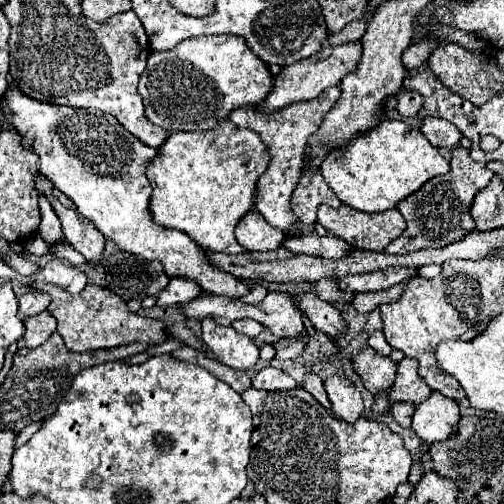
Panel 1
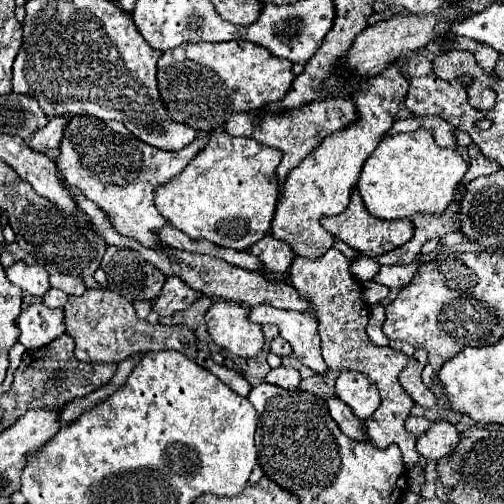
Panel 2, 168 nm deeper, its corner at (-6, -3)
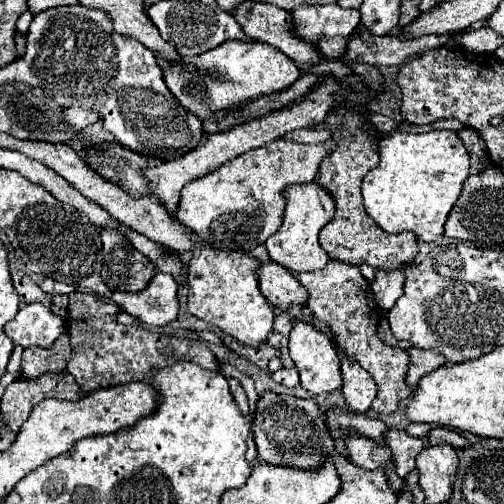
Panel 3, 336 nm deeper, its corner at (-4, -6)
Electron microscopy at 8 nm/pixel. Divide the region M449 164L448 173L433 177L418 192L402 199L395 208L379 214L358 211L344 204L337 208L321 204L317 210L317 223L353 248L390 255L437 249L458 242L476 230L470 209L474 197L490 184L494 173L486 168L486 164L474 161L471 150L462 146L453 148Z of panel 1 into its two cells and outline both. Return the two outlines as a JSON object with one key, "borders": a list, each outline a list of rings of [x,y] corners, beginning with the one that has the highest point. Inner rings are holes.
{"borders":[[[[462,146],[453,148],[449,164],[448,173],[433,177],[422,185],[418,192],[412,193],[398,203],[396,208],[400,211],[401,217],[405,219],[406,229],[400,237],[385,247],[384,252],[390,255],[400,255],[421,249],[446,247],[446,245],[462,240],[467,233],[476,230],[470,209],[474,203],[474,197],[490,184],[494,173],[486,168],[486,164],[474,161],[471,150]]],[[[321,204],[317,210],[317,223],[325,227],[329,234],[343,239],[353,248],[376,252],[384,252],[385,247],[400,237],[406,229],[405,219],[401,217],[401,213],[396,207],[379,214],[358,211],[344,204],[337,208]]]]}

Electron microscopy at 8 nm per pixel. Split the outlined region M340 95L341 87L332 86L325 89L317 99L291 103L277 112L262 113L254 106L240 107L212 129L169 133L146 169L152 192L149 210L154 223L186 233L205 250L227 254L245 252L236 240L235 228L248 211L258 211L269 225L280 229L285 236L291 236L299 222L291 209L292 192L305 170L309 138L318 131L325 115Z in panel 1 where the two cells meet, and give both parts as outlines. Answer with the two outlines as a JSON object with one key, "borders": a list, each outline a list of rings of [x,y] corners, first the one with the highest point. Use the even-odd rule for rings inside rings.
{"borders":[[[[332,86],[325,89],[317,99],[308,102],[291,103],[277,112],[262,113],[254,106],[234,109],[227,119],[234,125],[251,129],[258,133],[262,143],[270,152],[270,162],[266,172],[261,175],[255,185],[255,201],[253,210],[258,211],[274,228],[280,229],[285,236],[291,236],[299,219],[291,209],[292,192],[300,182],[302,171],[305,170],[306,150],[311,135],[318,131],[324,117],[341,95],[341,87]]],[[[225,119],[208,130],[171,132],[157,151],[146,169],[152,192],[149,210],[154,223],[186,233],[205,250],[227,254],[244,253],[244,247],[236,240],[236,224],[243,215],[253,210],[255,185],[270,162],[270,152],[258,133],[238,127],[230,119]]]]}

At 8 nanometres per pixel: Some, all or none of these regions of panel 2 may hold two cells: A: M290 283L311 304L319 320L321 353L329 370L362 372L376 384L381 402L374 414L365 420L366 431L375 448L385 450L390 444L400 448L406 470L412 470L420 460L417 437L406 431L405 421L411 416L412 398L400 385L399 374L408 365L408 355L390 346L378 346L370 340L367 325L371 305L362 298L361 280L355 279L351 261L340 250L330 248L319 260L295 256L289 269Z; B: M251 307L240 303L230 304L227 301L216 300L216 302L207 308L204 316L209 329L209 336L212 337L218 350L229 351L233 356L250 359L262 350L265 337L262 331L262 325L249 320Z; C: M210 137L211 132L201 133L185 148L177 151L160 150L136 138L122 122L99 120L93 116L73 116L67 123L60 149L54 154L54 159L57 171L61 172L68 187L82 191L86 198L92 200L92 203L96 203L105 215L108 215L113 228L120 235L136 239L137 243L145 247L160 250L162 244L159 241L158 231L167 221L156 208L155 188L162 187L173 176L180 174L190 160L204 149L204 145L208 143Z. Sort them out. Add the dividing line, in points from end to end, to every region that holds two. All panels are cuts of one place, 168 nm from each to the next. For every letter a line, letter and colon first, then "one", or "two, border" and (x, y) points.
A: one
B: one
C: one

